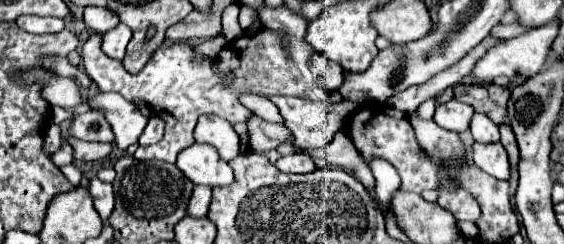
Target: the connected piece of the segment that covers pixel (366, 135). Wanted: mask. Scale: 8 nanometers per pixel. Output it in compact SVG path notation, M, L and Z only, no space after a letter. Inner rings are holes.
M386 103L366 105L350 117L346 135L354 143L356 151L364 159L364 163L370 163L372 159L384 159L390 165L394 165L402 179L402 185L400 185L402 191L412 191L412 193L422 193L426 189L438 191L440 165L436 165L436 161L432 161L430 157L424 157L424 153L420 153L420 145L414 137L414 131L412 131L412 125L410 125L406 113L400 113L398 109L388 107Z

